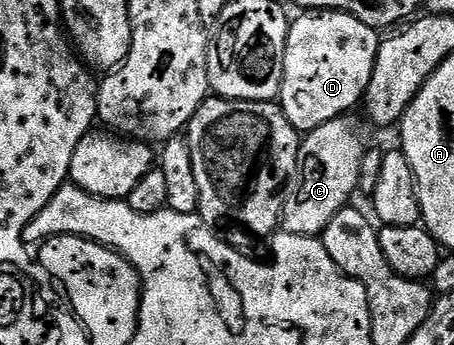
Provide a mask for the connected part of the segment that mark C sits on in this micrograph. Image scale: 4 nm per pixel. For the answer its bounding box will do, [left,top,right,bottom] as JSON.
[283,116,367,237]

